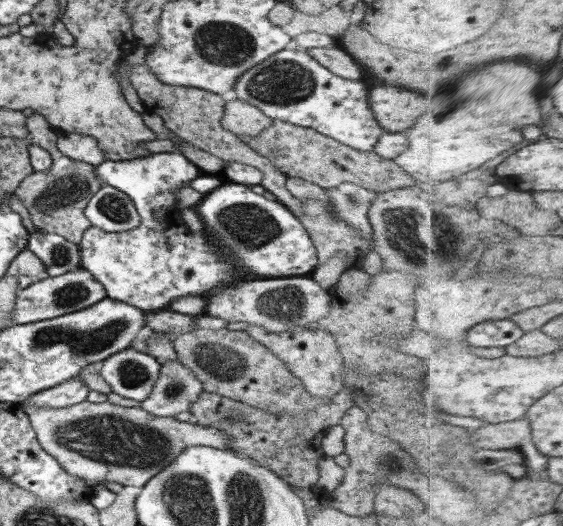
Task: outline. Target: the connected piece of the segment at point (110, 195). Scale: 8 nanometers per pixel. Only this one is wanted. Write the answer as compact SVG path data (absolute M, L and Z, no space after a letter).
M102 185L86 202L83 215L90 226L104 232L125 232L140 224L132 201L124 193L106 185Z

